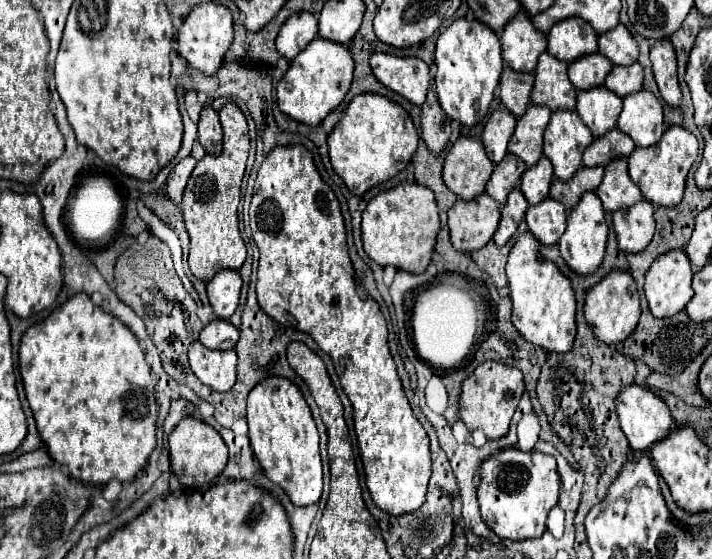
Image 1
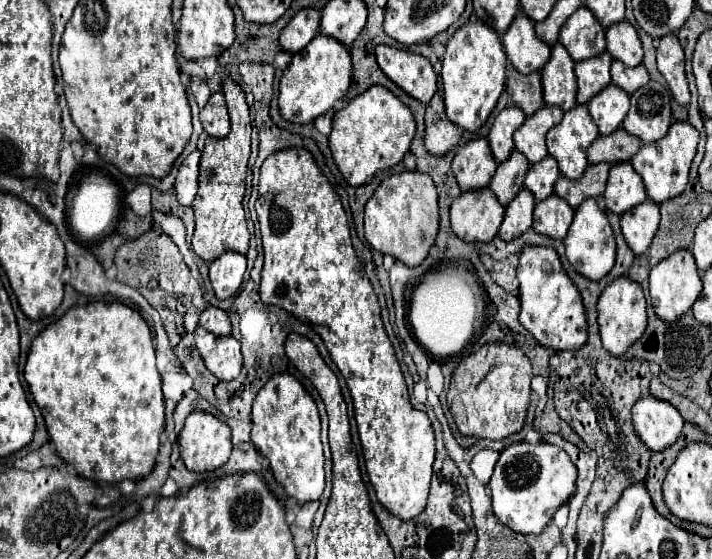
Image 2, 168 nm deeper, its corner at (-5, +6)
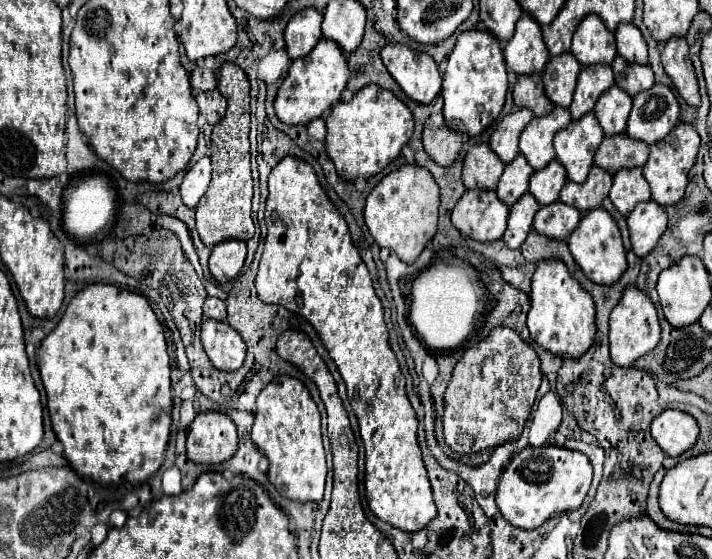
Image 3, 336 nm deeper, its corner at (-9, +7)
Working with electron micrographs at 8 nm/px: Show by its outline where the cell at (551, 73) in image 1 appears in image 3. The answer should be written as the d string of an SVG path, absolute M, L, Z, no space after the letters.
M561 53L559 57L551 57L543 71L543 85L547 97L561 107L569 107L573 99L573 91L577 85L581 65L573 53Z

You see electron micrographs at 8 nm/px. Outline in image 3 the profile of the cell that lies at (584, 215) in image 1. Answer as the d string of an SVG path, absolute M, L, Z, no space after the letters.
M601 207L599 209L591 209L591 211L587 211L583 215L583 219L579 221L577 229L571 233L567 243L569 243L573 259L583 269L583 273L591 281L595 281L599 285L613 285L615 281L619 281L619 277L627 269L625 247L623 247L623 241L621 241L619 227L615 225L613 217L605 209L601 209Z

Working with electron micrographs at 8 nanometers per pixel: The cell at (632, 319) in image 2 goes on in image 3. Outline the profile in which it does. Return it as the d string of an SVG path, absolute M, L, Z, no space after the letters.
M629 287L627 293L623 293L619 305L613 309L609 319L609 347L611 347L611 361L619 367L631 367L639 357L655 349L661 337L661 327L657 319L657 309L651 303L651 299L639 291L637 287Z

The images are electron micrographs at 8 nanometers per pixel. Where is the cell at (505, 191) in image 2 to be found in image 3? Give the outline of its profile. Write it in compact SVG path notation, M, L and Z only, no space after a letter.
M517 155L513 163L505 165L505 171L501 175L501 181L497 185L497 197L505 203L505 205L513 205L523 193L527 193L529 187L529 177L531 177L533 169L527 163L527 159L523 155Z

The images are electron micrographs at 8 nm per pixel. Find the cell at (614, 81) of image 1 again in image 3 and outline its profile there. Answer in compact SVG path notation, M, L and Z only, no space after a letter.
M615 57L613 61L613 73L615 73L615 85L635 97L639 91L651 89L653 87L653 71L649 65L639 65L639 63L627 63L623 57Z

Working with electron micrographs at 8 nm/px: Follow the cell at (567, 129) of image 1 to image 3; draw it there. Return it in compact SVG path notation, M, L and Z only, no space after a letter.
M593 113L571 121L553 139L555 159L565 167L569 181L583 183L593 167L593 153L603 141L603 129Z

